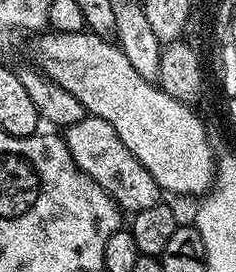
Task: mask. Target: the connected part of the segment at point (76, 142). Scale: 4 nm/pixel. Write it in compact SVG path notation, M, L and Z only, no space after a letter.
M85 116L77 123L66 126L62 139L69 147L69 155L73 155L73 163L77 163L77 167L85 171L89 179L100 185L119 204L120 210L127 212L128 209L128 214L134 215L145 211L145 207L160 204L159 184L153 175L149 175L149 171L145 171L145 167L141 167L137 155L133 155L133 151L121 143L117 131L113 131L105 119Z

